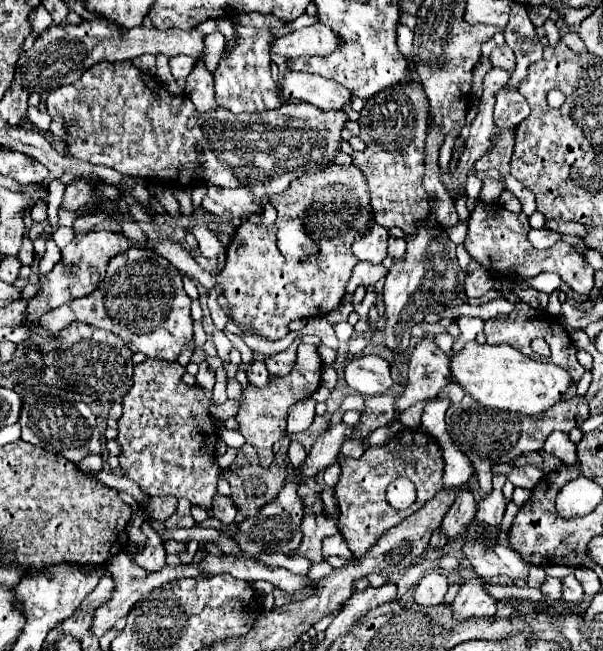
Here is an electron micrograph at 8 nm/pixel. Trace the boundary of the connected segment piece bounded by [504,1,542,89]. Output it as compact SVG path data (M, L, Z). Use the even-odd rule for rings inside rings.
M512 1L510 9L512 11L510 11L510 21L504 29L504 39L516 55L516 69L508 81L508 85L516 89L518 83L526 77L528 67L542 57L542 43L536 37L536 31L528 17L526 7Z

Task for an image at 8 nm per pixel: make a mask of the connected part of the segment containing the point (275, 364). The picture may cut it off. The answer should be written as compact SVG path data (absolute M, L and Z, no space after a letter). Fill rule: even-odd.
M296 337L294 343L292 343L286 351L276 353L276 355L270 355L270 357L264 359L270 375L274 375L274 377L284 377L286 373L290 373L292 365L296 363L296 347L298 347L298 345L300 345L300 337Z

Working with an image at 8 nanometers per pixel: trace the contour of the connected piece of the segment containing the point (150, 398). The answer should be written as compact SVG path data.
M146 359L134 367L134 383L122 399L116 441L120 445L120 469L150 497L184 497L190 505L210 509L218 491L220 465L214 459L218 425L210 413L212 391L182 381L184 367L178 361Z

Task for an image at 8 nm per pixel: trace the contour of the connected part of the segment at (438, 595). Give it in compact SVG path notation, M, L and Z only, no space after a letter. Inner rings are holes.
M440 571L426 573L414 591L414 603L418 605L440 605L448 591L448 577Z

